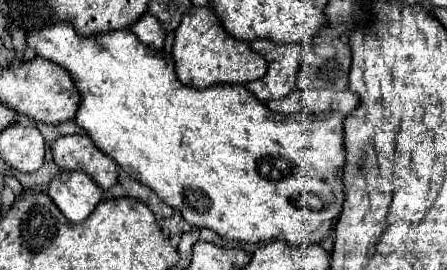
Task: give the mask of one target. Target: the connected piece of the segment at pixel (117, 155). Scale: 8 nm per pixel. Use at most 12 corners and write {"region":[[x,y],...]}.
{"region":[[26,29],[74,121],[220,237],[320,243],[342,115],[194,89],[128,29]]}

